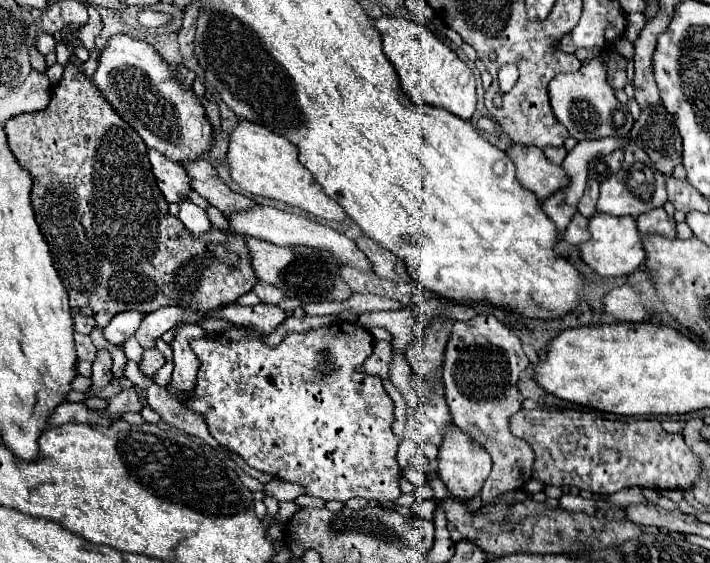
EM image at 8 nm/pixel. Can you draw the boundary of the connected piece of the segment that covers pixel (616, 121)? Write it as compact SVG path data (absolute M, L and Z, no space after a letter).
M590 59L588 63L582 65L582 69L574 73L556 75L548 85L548 97L550 97L552 113L568 129L570 137L574 137L576 141L628 135L634 125L630 109L622 107L614 97L614 91L606 81L604 65L598 59Z

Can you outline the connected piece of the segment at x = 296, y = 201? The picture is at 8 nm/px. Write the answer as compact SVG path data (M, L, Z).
M240 121L236 125L236 129L230 135L228 163L232 179L252 195L282 201L286 205L298 207L314 217L322 217L328 221L342 221L346 217L346 211L324 193L320 183L314 181L312 173L298 161L298 147L282 135L276 135L256 123Z

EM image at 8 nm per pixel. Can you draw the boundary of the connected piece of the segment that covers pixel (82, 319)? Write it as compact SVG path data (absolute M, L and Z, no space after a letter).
M76 313L74 315L74 329L78 333L84 333L84 335L90 335L90 331L96 327L96 321L92 317L86 317L82 313Z

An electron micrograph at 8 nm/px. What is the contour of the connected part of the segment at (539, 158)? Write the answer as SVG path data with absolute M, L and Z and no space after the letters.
M512 145L506 153L514 161L522 185L530 189L540 201L568 187L568 175L562 171L562 167L550 163L542 149Z

